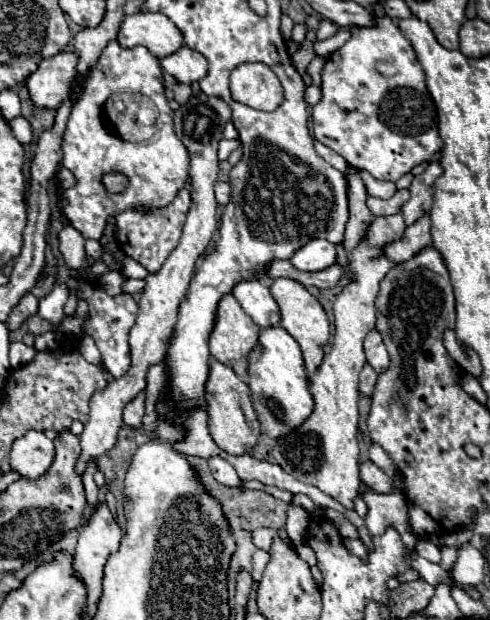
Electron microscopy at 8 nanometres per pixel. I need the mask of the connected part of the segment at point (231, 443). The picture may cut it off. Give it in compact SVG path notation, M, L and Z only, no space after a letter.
M212 360L210 376L206 382L206 402L208 402L210 434L212 434L214 442L218 444L218 448L228 454L236 454L236 456L250 452L258 440L260 424L258 424L256 412L252 408L250 388L242 382L240 376L234 374L234 370L230 366Z

